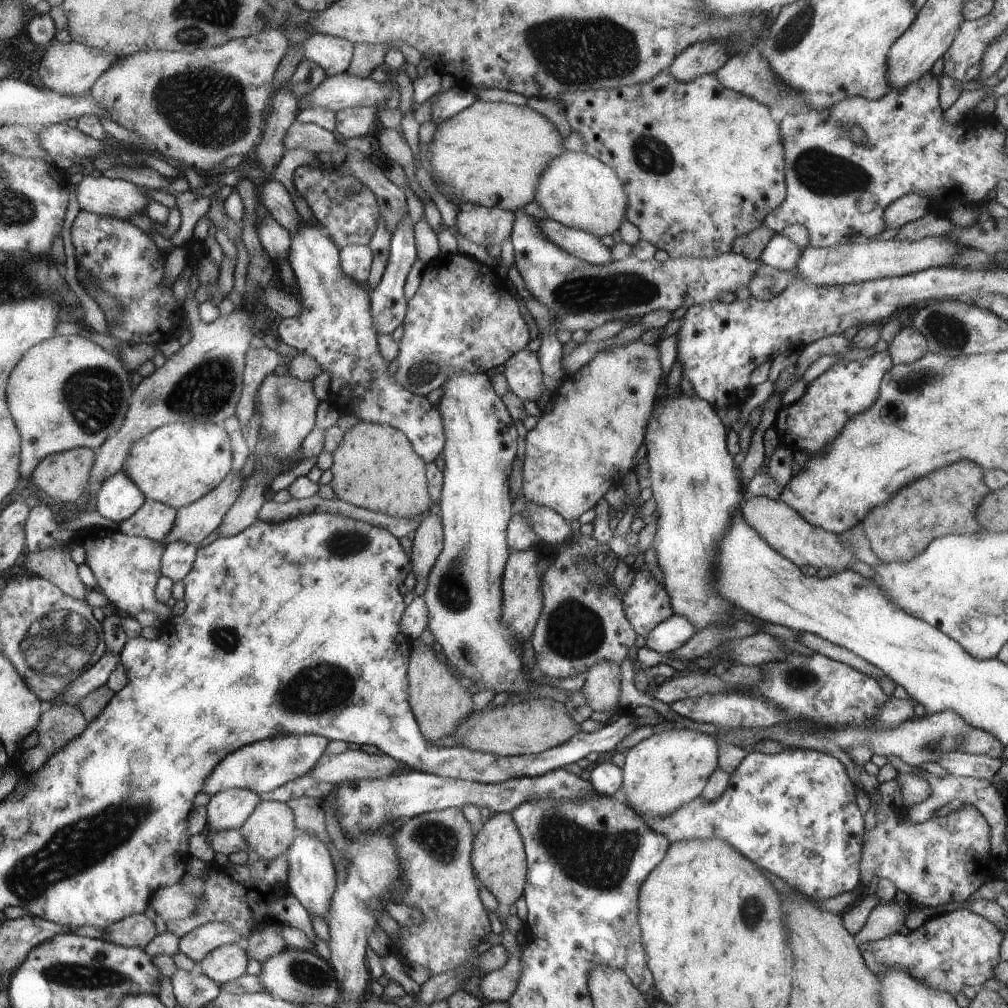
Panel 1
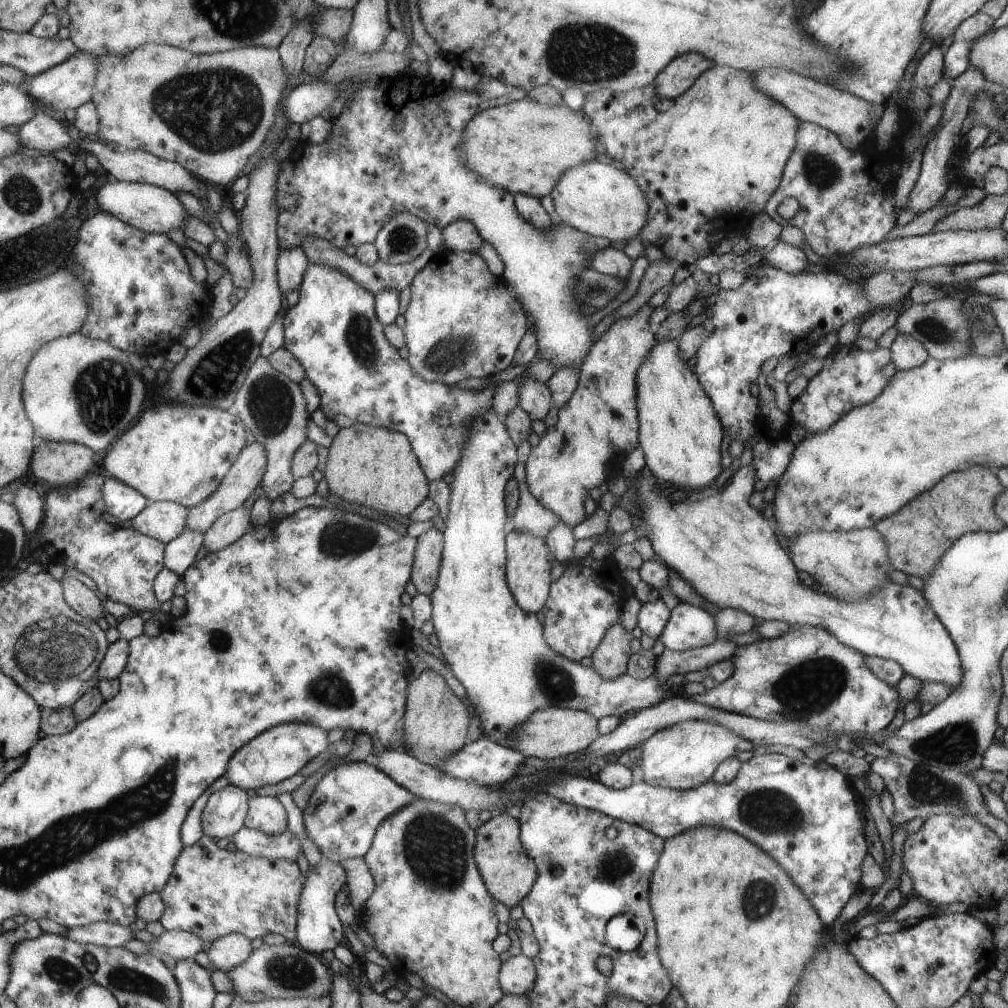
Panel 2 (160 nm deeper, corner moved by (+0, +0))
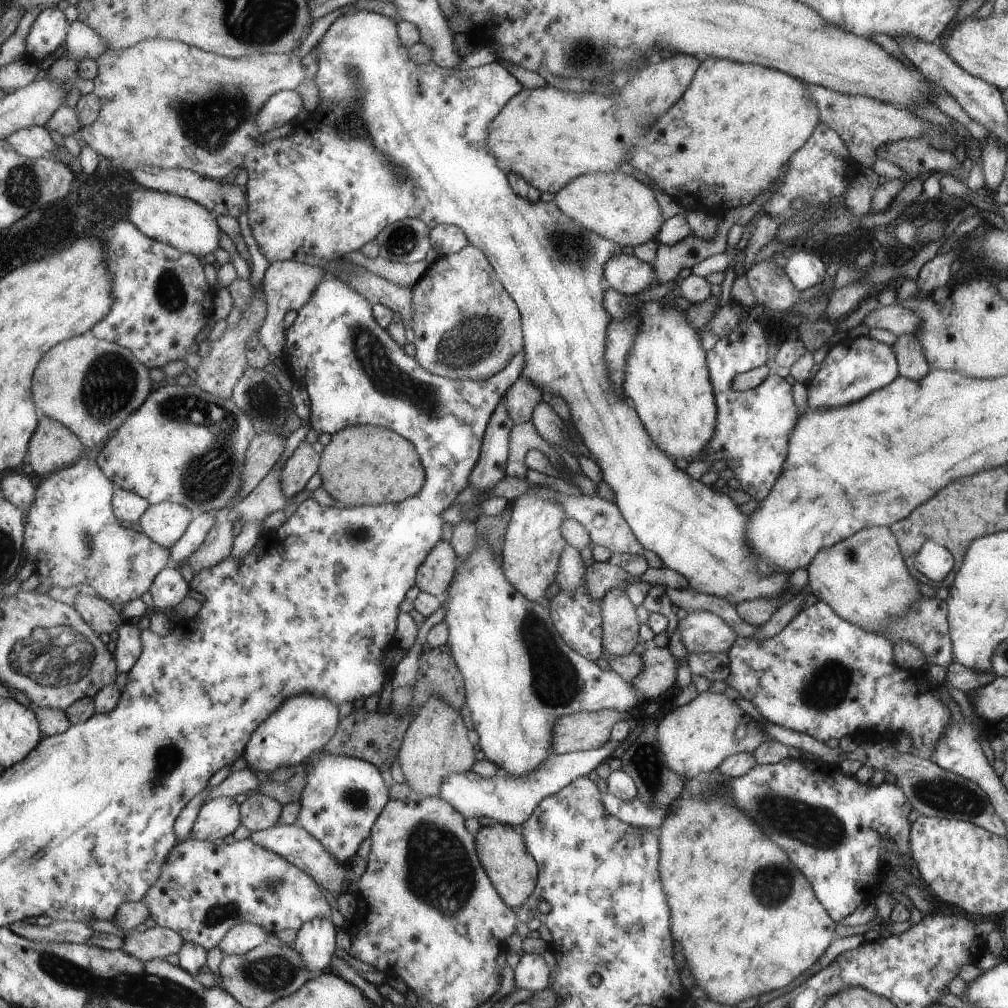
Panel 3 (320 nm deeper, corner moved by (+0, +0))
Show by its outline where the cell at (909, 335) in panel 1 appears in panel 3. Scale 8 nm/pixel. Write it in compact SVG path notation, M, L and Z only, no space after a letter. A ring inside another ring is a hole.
M904 334L898 337L892 349L897 356L900 376L916 381L931 372L931 366L924 357L922 344L916 336Z

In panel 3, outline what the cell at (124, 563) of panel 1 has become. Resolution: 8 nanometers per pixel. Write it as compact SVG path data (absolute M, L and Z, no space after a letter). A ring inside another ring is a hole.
M93 454L84 456L78 463L72 464L72 467L54 472L40 482L35 494L36 500L27 515L24 569L28 573L38 574L40 585L45 589L75 588L78 584L88 584L96 590L98 597L114 606L122 607L126 602L141 598L144 592L148 592L156 576L171 564L170 552L163 545L156 544L142 532L134 532L115 518L111 506L115 489L115 485L99 468Z

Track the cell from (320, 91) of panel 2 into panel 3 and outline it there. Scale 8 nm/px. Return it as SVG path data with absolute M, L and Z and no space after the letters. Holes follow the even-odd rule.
M295 90L278 92L264 104L260 116L256 118L256 122L260 124L260 134L266 134L294 121L302 108L303 99L298 92Z

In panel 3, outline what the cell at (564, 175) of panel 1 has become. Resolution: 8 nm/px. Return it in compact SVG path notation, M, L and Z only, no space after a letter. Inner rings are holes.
M620 170L586 172L558 190L554 202L566 216L584 228L624 247L634 248L655 241L665 223L653 190Z

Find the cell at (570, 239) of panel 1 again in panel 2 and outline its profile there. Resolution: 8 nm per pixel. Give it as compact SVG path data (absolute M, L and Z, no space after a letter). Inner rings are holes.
M608 247L602 251L596 251L591 257L590 268L600 274L626 281L634 268L635 262L624 251L614 247Z

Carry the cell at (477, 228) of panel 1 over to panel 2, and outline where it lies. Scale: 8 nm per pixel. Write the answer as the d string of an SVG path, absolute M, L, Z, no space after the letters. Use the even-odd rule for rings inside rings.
M459 220L441 229L445 251L478 251L485 242L476 227L468 221Z

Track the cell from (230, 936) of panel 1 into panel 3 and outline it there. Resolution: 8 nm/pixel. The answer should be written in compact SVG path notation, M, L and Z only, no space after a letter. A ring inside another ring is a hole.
M155 927L138 932L133 930L124 939L122 952L142 960L144 963L155 959L166 959L173 954L179 954L186 940L178 932L163 927Z

